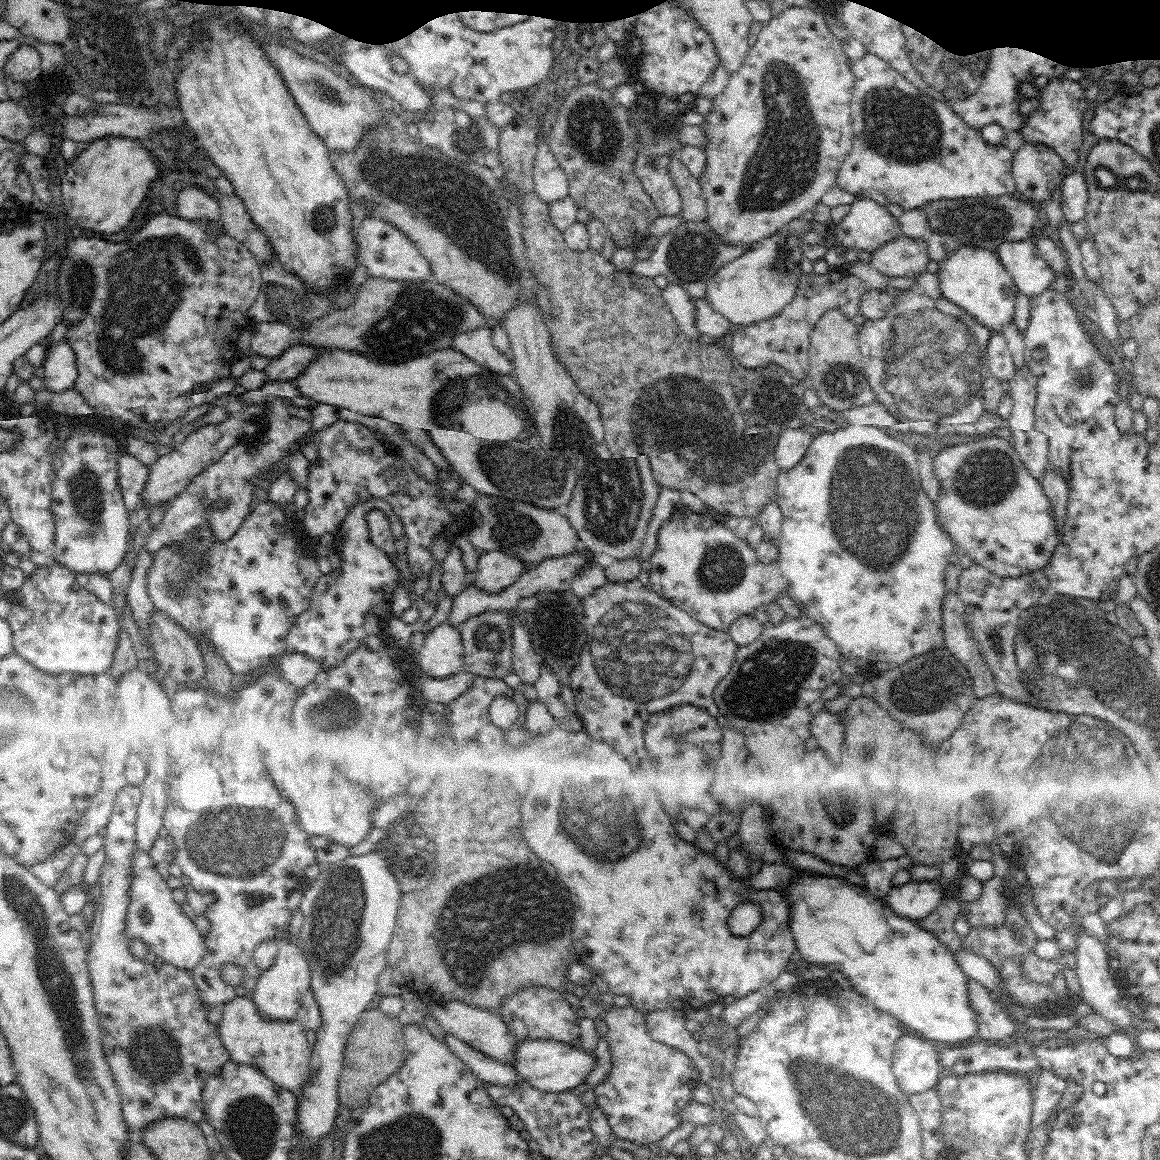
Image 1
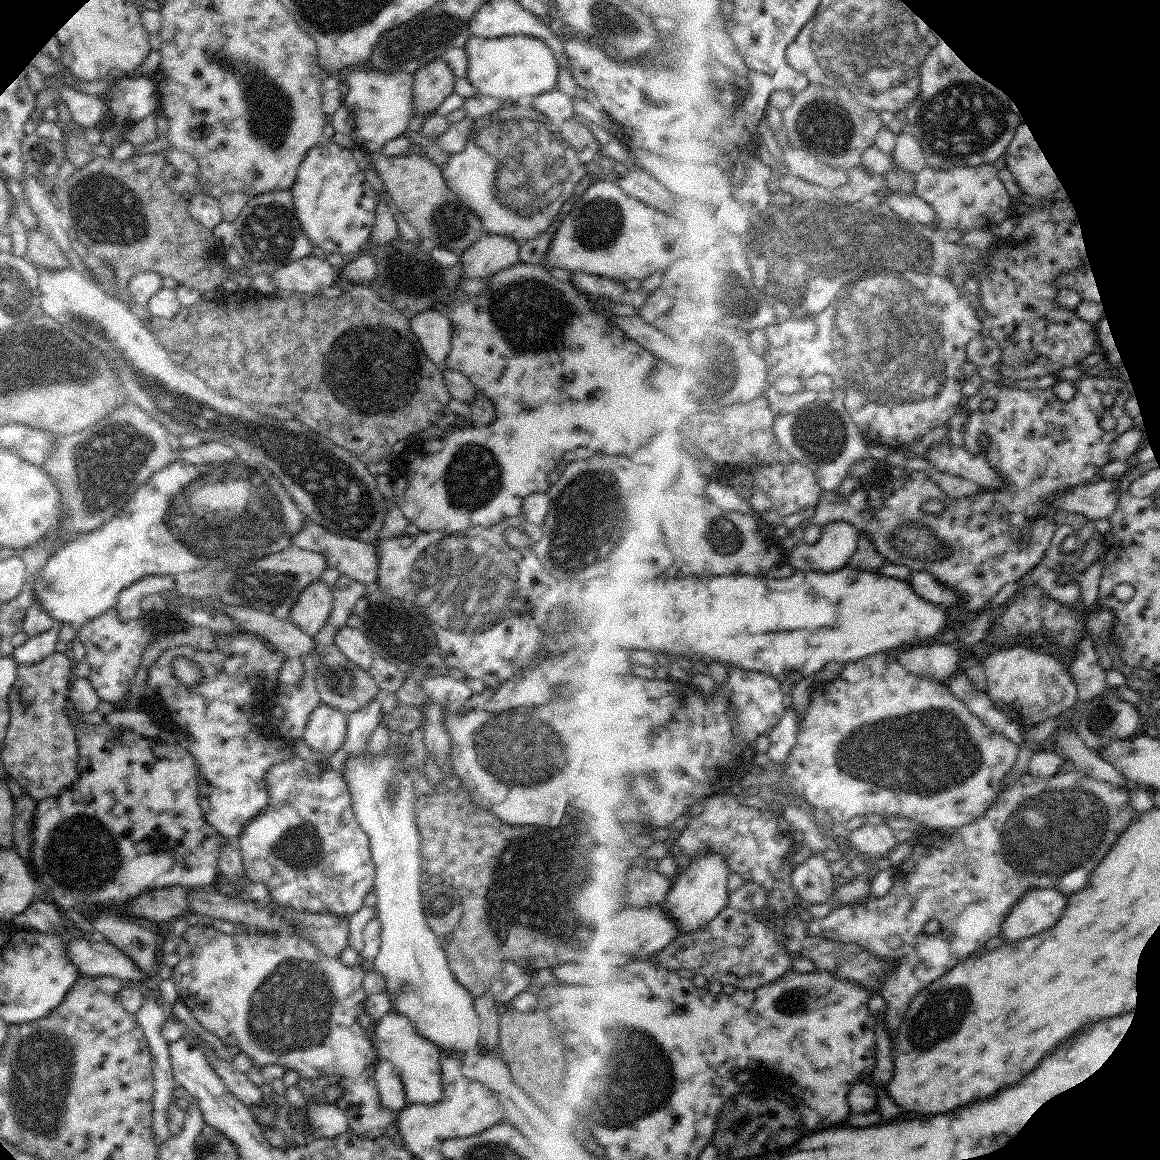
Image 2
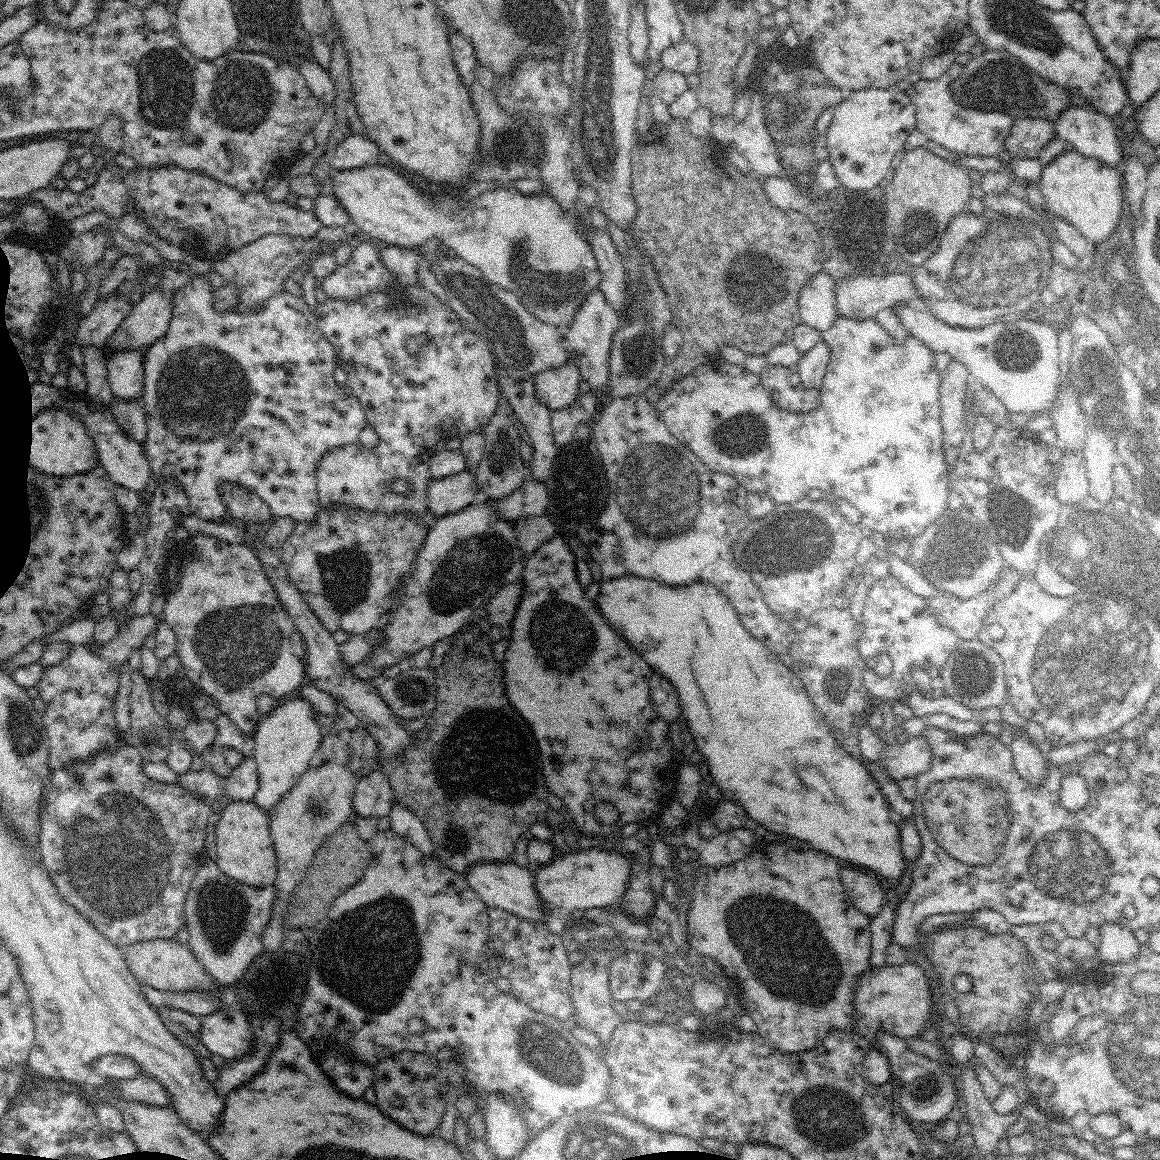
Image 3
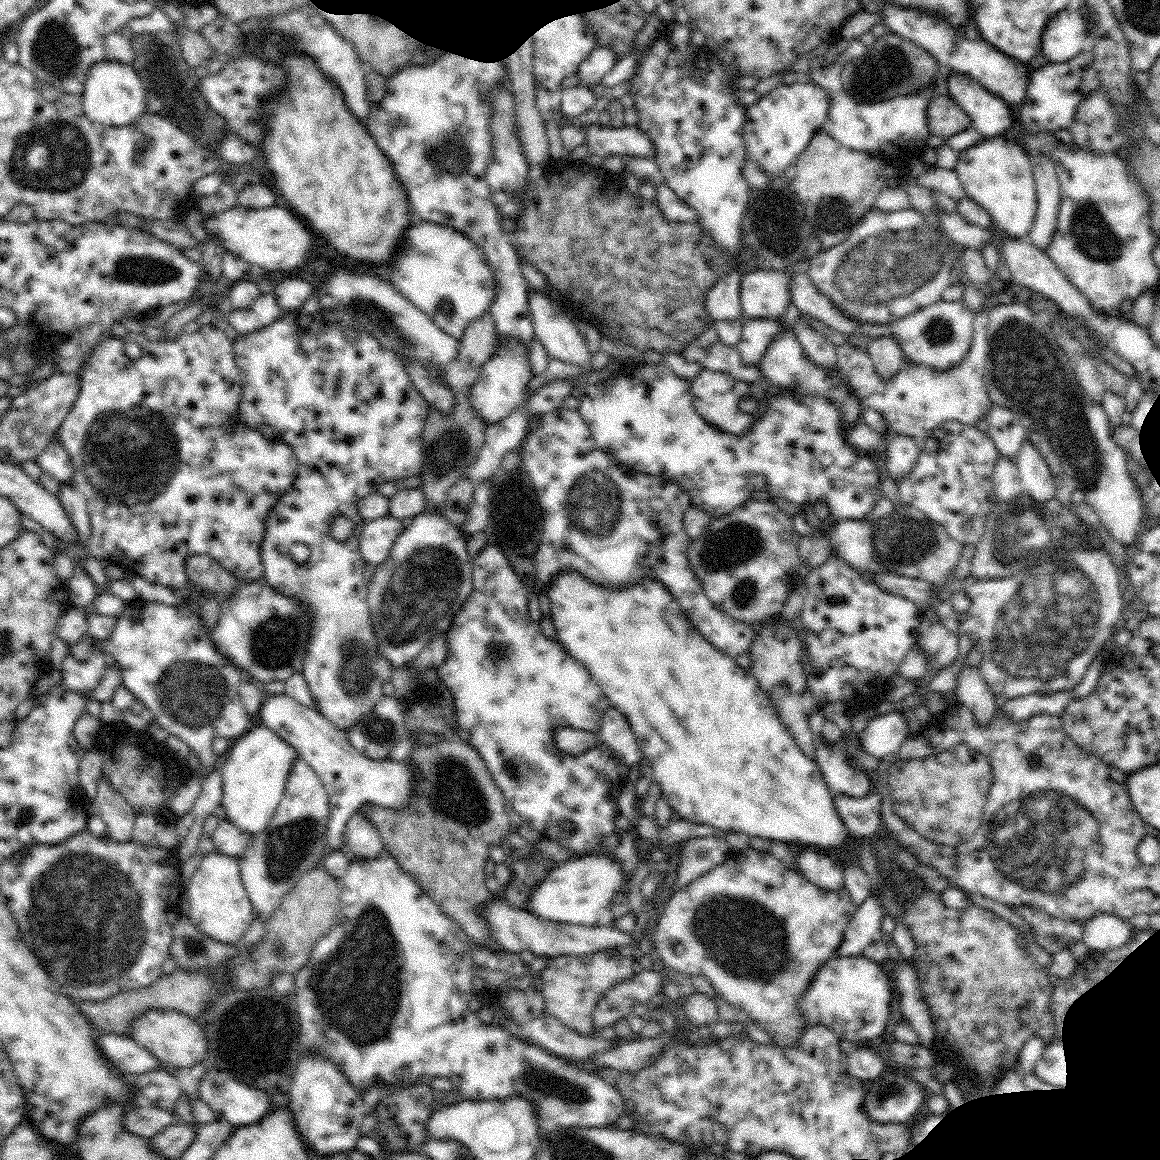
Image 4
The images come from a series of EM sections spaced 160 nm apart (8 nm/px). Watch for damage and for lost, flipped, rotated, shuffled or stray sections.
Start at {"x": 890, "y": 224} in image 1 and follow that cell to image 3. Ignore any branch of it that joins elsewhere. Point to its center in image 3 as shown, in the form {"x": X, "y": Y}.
{"x": 965, "y": 132}

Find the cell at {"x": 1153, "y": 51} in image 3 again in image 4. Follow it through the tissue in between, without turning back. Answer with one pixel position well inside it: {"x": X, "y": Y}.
{"x": 1067, "y": 35}

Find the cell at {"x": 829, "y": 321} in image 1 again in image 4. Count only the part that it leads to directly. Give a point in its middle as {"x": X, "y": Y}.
{"x": 839, "y": 186}

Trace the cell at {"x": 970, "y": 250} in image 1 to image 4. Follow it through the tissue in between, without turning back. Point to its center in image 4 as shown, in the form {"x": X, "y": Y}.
{"x": 997, "y": 175}

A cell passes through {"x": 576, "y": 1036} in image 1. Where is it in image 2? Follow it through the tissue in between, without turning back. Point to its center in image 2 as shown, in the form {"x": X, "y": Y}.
{"x": 647, "y": 886}

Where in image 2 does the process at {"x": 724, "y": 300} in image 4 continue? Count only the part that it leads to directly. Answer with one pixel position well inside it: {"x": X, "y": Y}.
{"x": 433, "y": 330}

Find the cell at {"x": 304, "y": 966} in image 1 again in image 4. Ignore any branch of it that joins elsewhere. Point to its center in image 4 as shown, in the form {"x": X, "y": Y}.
{"x": 254, "y": 779}

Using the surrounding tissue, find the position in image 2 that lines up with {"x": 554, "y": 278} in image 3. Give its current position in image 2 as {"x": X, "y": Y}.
{"x": 230, "y": 515}

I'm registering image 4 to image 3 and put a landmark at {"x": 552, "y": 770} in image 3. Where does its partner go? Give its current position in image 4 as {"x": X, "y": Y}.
{"x": 514, "y": 798}

